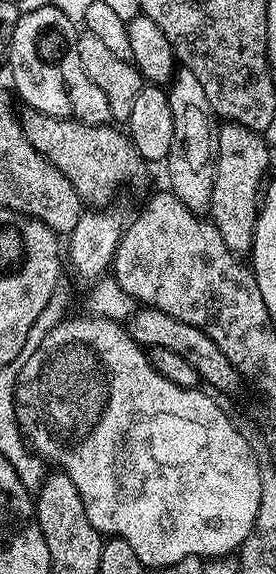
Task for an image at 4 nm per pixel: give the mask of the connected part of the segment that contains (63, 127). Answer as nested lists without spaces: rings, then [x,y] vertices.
[[[25,107],[19,115],[23,133],[30,145],[39,152],[75,189],[82,204],[101,209],[124,183],[129,183],[143,168],[141,154],[133,148],[124,130],[116,131],[113,125],[80,123],[74,119],[60,119]]]

